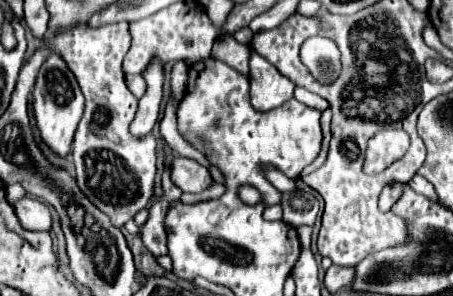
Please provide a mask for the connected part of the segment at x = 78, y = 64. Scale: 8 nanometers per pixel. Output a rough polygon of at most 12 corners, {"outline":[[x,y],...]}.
{"outline":[[128,23],[50,39],[86,97],[80,191],[122,227],[148,205],[156,139],[128,133]]}

